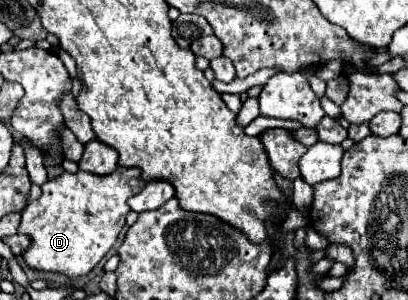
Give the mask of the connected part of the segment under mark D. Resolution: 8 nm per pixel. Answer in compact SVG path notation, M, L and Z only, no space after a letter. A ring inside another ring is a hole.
M117 167L109 175L93 173L61 173L59 177L45 183L39 199L27 203L21 213L19 233L31 237L29 251L23 253L25 261L33 269L57 271L67 277L87 275L115 245L125 217L131 211L127 199L137 195L145 187L141 169Z

